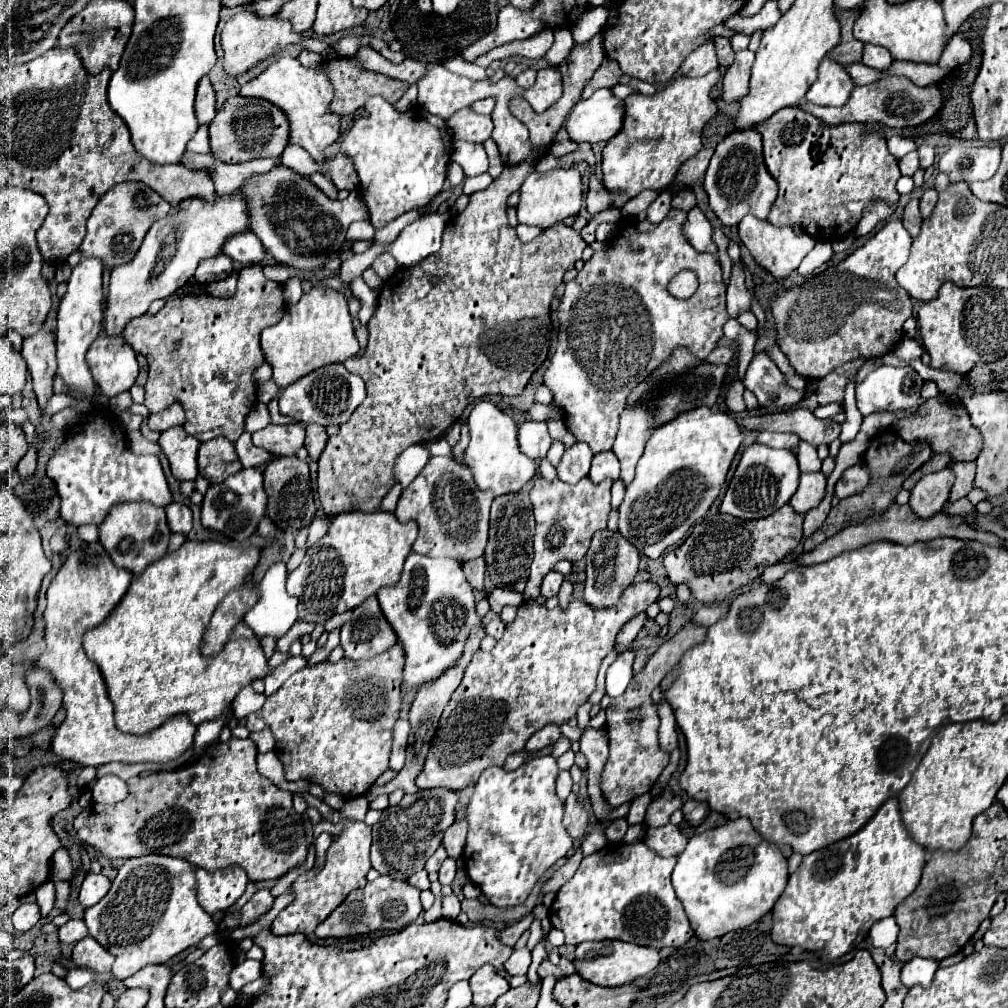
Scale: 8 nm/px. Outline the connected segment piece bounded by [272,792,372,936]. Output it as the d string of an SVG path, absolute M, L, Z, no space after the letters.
M298 792L298 794L306 800L308 806L314 806L316 810L320 810L324 820L342 824L342 832L332 840L332 844L326 852L324 864L320 868L310 868L310 870L302 872L298 876L298 880L290 886L294 900L272 922L272 934L276 934L276 936L288 936L288 934L310 936L314 932L314 928L320 924L320 920L324 920L324 916L328 916L328 912L332 912L352 890L364 888L366 874L370 870L368 852L370 852L370 844L372 844L372 836L370 836L372 828L366 822L344 818L340 810L332 810L328 804L324 804L320 798L316 798L308 792Z

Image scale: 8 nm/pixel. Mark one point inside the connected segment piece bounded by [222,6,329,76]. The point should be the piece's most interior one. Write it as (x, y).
(247, 38)

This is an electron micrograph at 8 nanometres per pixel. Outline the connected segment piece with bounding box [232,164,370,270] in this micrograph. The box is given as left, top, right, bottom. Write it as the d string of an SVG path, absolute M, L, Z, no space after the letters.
M278 164L266 174L252 174L244 184L232 192L242 196L248 204L250 230L260 236L266 252L280 264L288 264L300 270L316 270L322 260L340 250L346 240L346 228L354 220L368 220L368 206L364 198L352 190L342 202L330 200L318 186L306 176Z

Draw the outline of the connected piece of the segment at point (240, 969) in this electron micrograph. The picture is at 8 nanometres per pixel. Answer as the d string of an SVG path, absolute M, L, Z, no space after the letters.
M246 958L244 962L240 962L240 964L236 964L232 968L232 972L230 972L230 988L234 992L240 992L244 984L260 978L260 974L262 974L262 962Z

